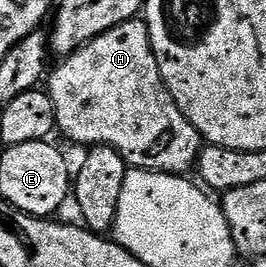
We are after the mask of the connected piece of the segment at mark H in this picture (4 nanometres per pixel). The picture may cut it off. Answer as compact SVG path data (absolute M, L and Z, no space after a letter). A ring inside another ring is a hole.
M142 19L126 20L124 24L119 24L115 28L101 34L97 38L93 38L88 44L77 49L75 53L58 61L59 65L52 67L49 72L49 80L51 76L51 88L49 87L49 95L53 106L55 107L55 123L58 131L64 132L69 139L75 144L87 144L86 146L98 146L107 144L110 148L115 148L127 161L132 168L147 168L150 172L169 172L172 174L187 174L196 167L199 153L201 151L201 137L199 132L188 122L183 116L183 112L175 105L175 99L172 98L167 87L163 85L161 78L161 70L157 58L153 54L153 46L149 38L149 30L146 23Z

